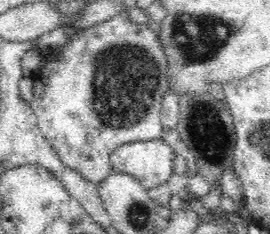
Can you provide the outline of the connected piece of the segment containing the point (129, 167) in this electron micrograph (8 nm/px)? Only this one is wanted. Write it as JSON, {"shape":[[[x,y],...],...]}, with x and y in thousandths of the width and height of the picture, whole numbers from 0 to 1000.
{"shape":[[[600,590],[459,611],[407,662],[422,726],[500,756],[544,812],[615,786],[644,731],[648,650]]]}

